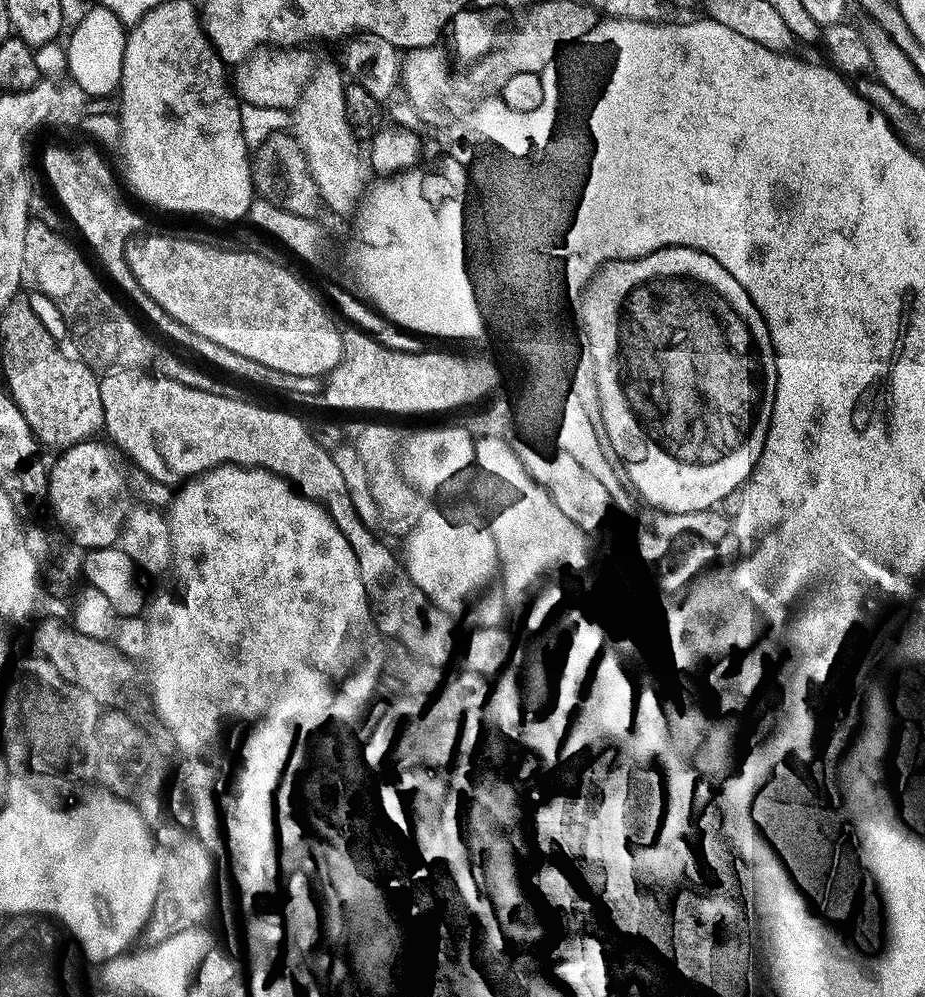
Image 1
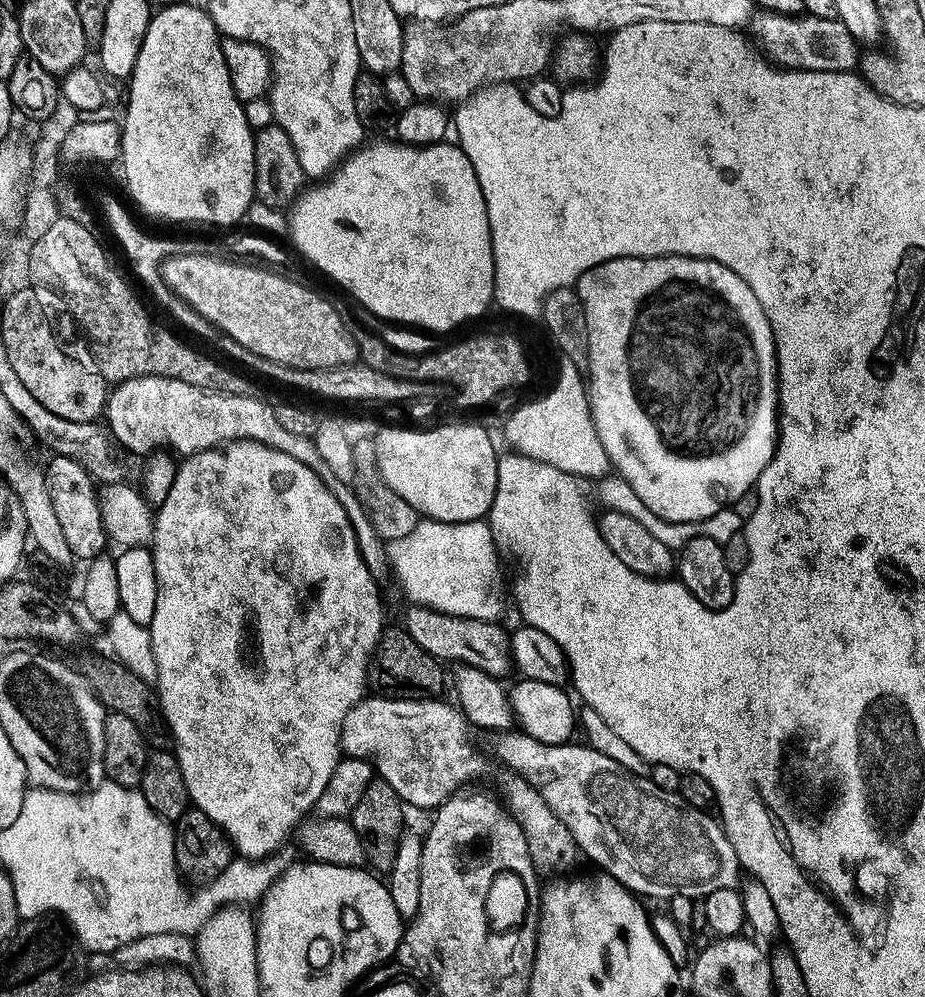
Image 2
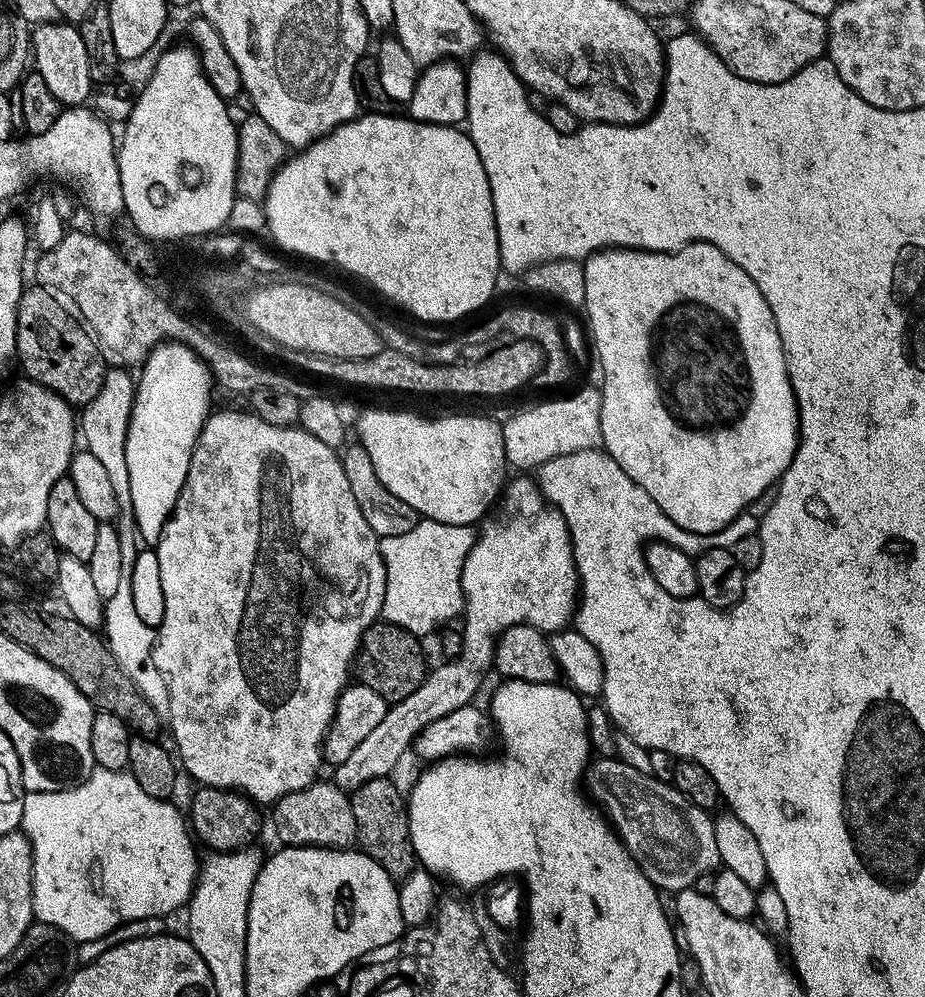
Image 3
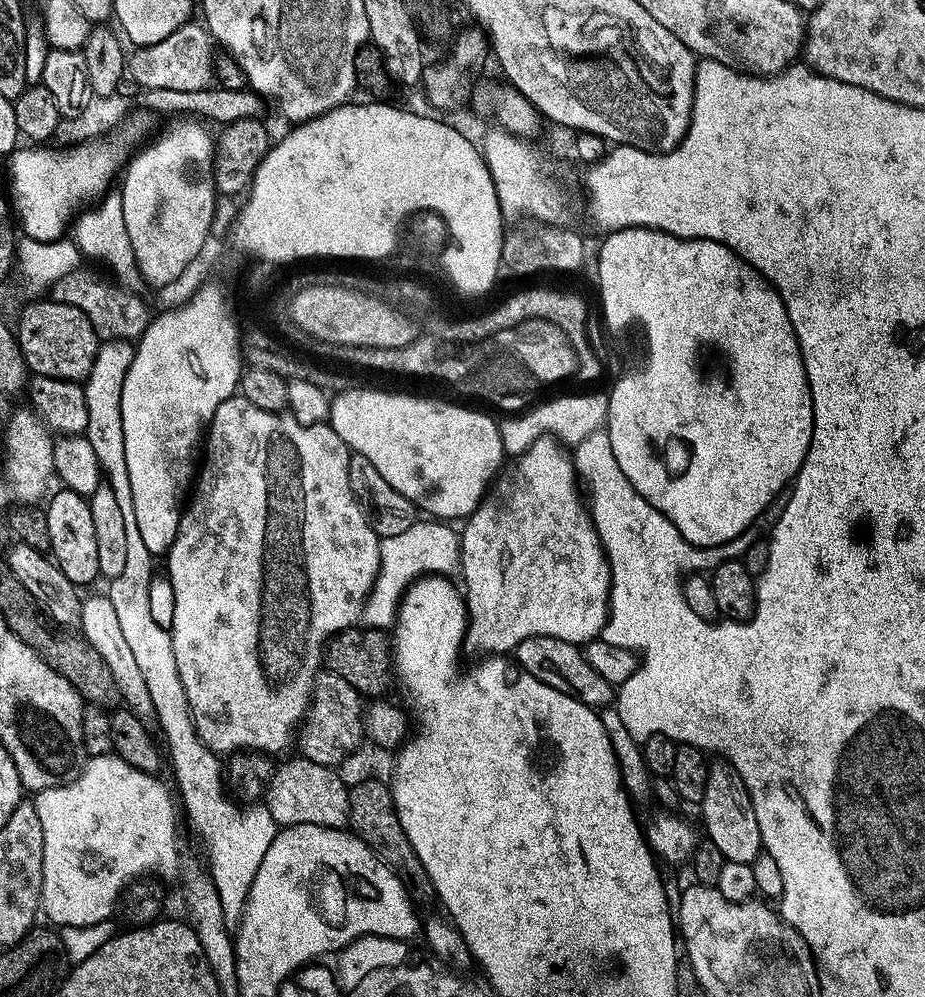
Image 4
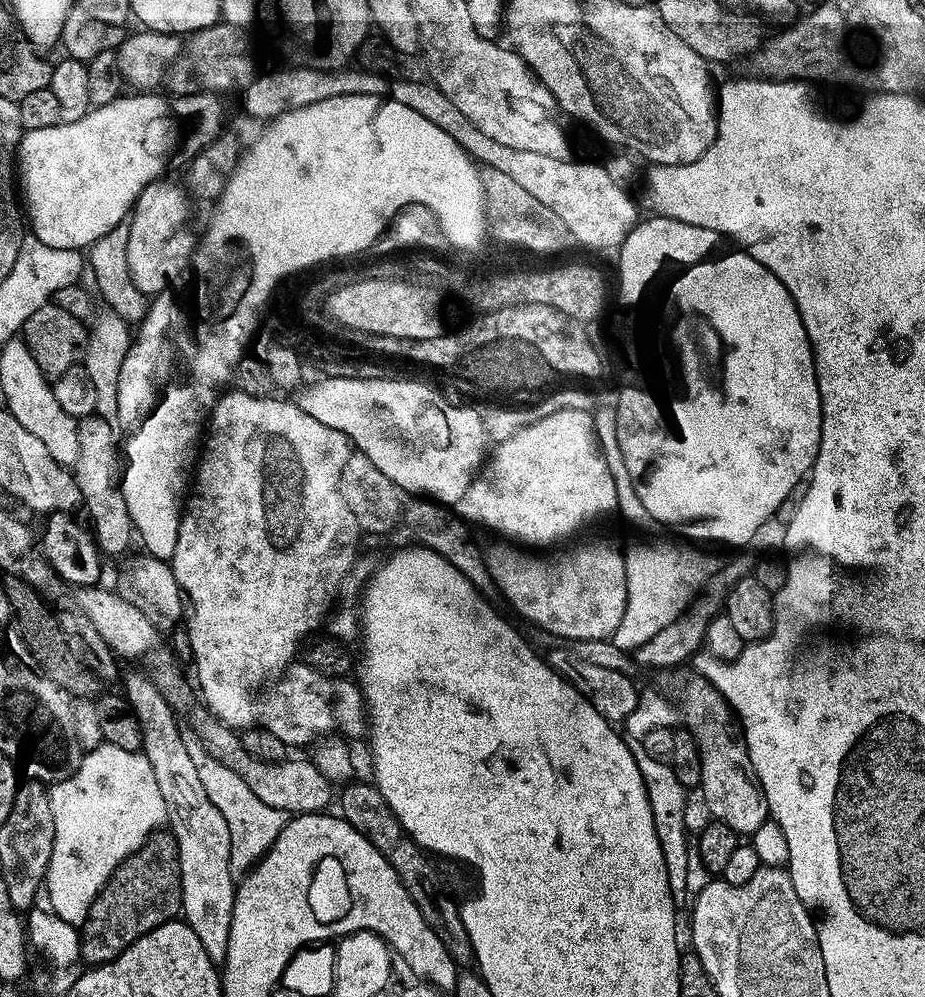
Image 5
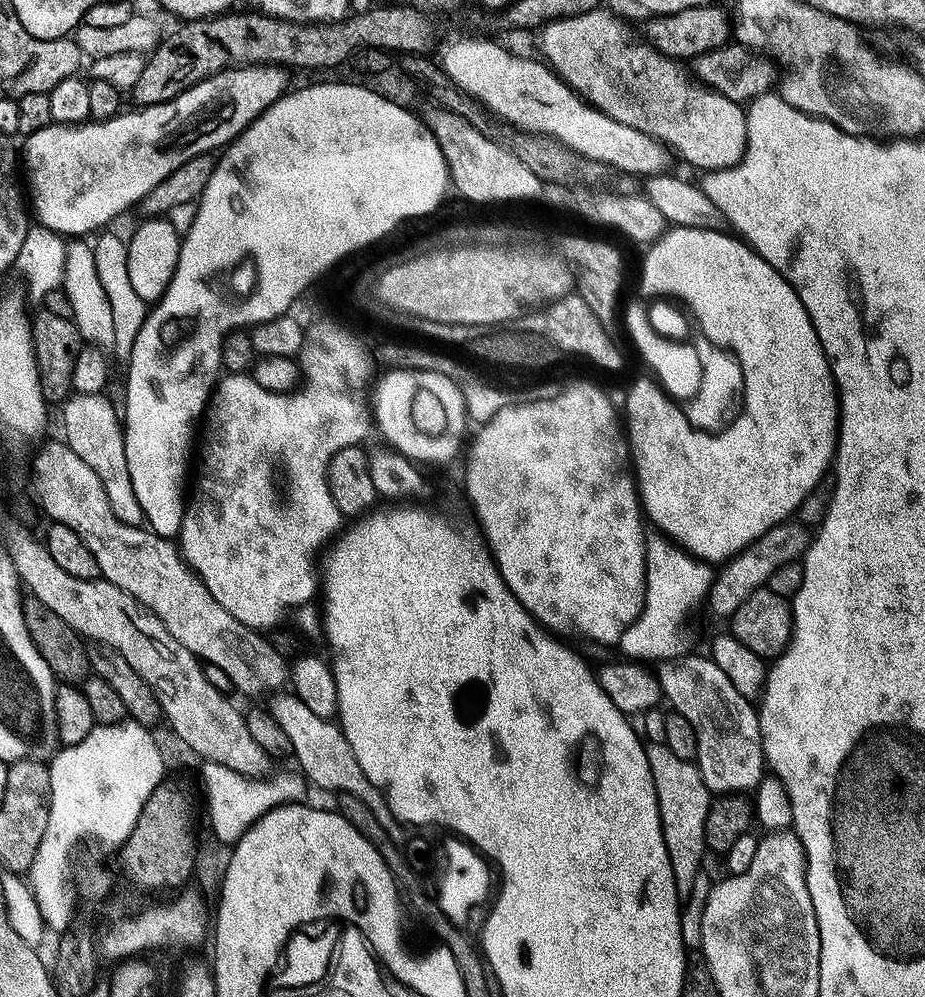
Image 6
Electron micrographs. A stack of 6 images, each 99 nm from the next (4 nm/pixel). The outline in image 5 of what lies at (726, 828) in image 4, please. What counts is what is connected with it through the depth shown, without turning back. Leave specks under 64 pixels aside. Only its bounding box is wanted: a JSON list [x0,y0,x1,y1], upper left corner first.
[674,672,769,836]

